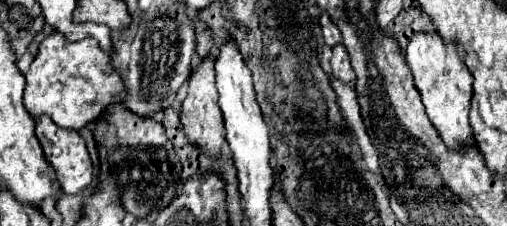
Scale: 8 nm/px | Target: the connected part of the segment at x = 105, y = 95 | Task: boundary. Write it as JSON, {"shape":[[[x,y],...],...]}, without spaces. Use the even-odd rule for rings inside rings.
{"shape":[[[54,32],[40,42],[40,52],[26,74],[24,104],[34,118],[50,114],[60,128],[80,130],[88,122],[96,120],[108,104],[118,104],[116,98],[124,94],[122,78],[108,74],[106,70],[108,56],[100,50],[94,38],[68,42],[64,34]]]}

